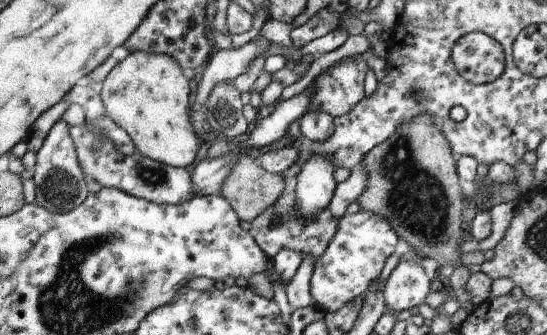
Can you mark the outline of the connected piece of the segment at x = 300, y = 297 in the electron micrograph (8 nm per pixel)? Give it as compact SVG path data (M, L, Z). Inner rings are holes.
M302 256L302 262L295 276L288 281L285 294L287 295L291 308L307 308L309 304L314 303L309 292L309 282L313 274L315 262L311 256Z

